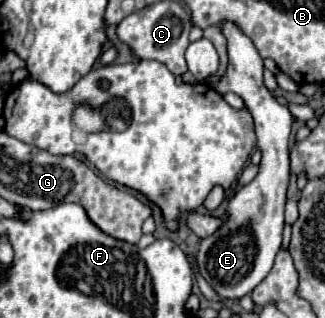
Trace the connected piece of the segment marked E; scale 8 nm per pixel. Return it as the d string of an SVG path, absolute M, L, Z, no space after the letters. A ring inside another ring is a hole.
M221 23L219 27L229 43L229 67L217 85L217 93L223 95L233 91L249 107L255 121L257 147L261 149L261 163L255 179L229 199L221 227L213 235L199 241L195 259L201 275L221 297L241 299L267 277L281 247L283 209L289 187L289 133L293 115L287 107L279 105L273 93L263 85L263 59L259 57L251 39L245 37L233 23Z

